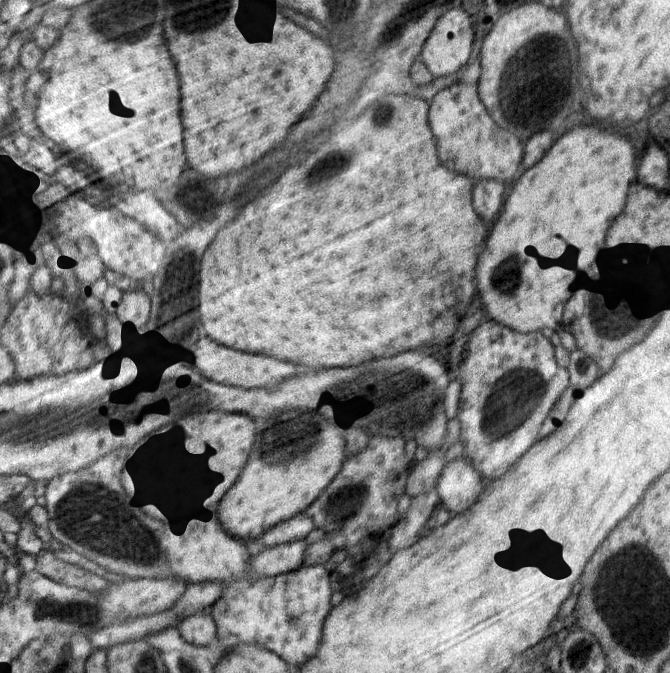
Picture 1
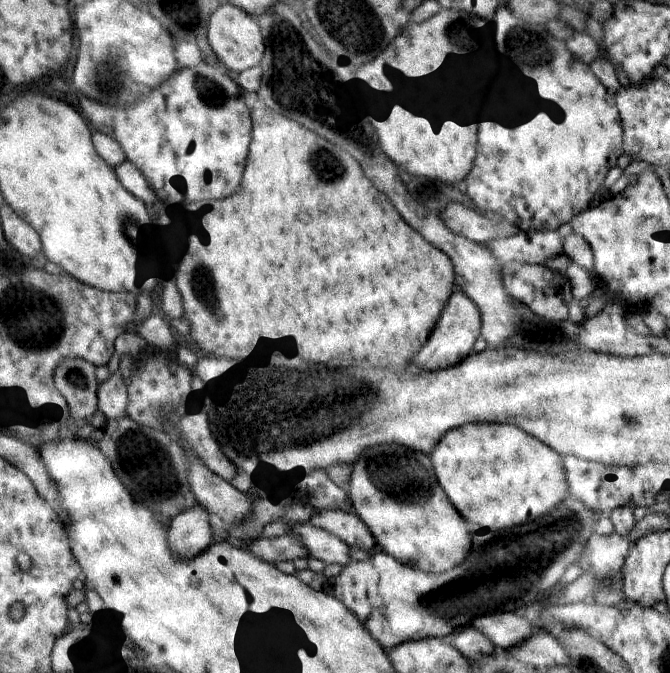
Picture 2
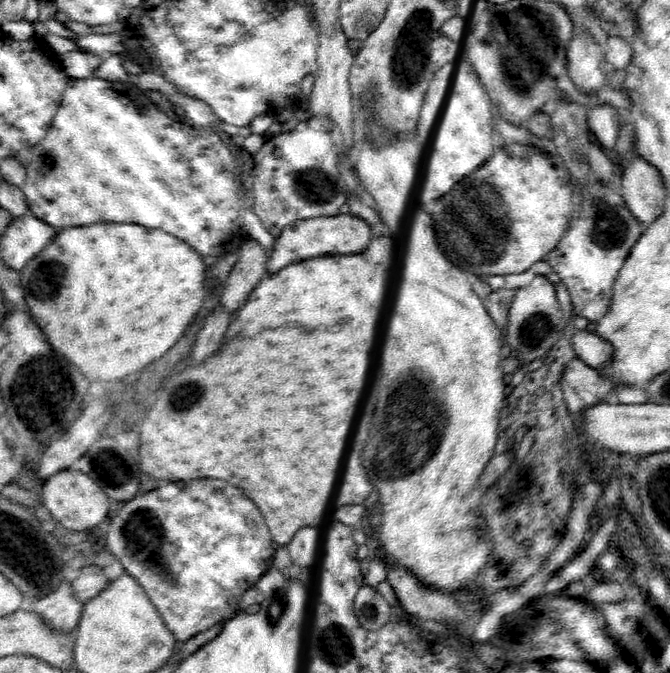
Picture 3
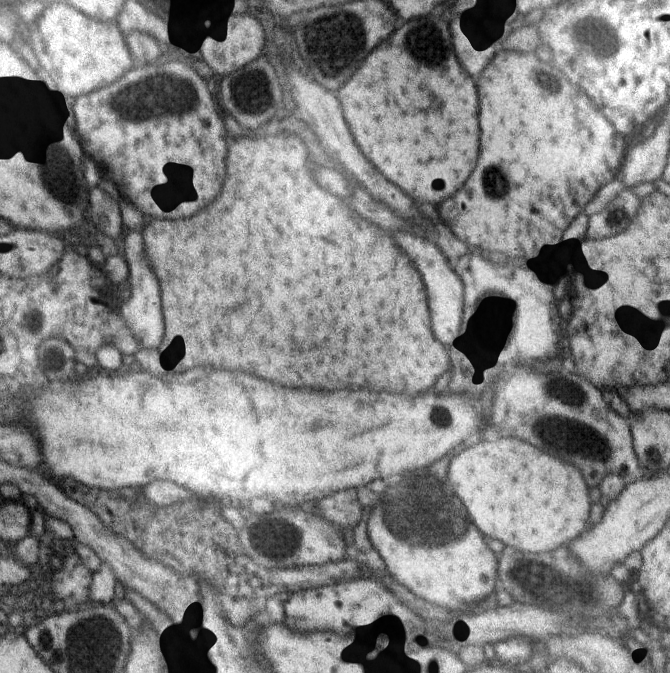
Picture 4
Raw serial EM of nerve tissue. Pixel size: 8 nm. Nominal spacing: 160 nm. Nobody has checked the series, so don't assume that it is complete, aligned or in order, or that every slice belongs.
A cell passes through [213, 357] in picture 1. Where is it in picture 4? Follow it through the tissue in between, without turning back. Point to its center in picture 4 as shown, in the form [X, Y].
[447, 291]

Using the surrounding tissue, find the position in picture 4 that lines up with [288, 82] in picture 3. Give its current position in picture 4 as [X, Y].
[604, 320]

